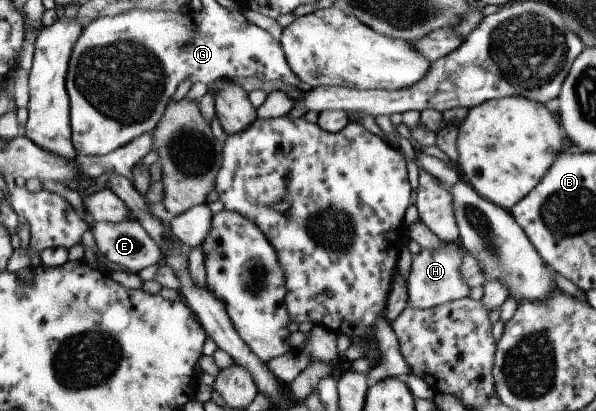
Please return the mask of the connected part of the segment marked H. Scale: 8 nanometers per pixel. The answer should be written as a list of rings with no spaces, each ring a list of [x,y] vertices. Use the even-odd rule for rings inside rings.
[[[447,242],[441,251],[421,249],[418,254],[413,255],[407,280],[409,307],[420,310],[431,309],[449,301],[463,299],[469,295],[471,287],[465,283],[463,271],[461,271],[467,251],[460,243],[455,244],[458,246],[453,247],[451,242]]]

